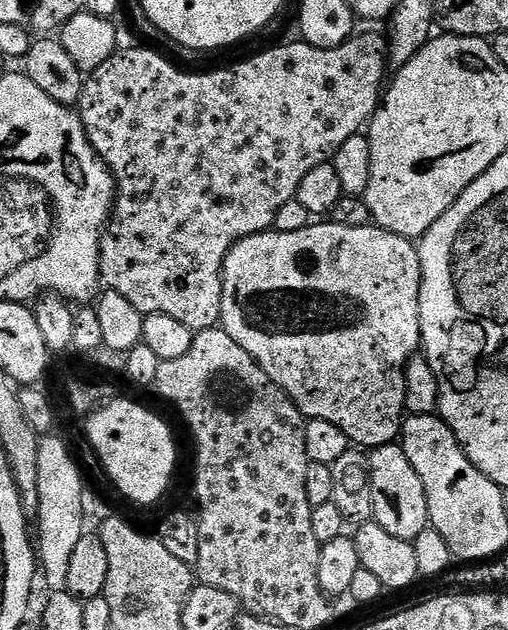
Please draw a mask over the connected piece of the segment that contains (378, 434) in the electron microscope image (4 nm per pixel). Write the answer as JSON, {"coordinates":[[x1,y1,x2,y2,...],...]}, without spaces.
{"coordinates":[[313,222,305,230,293,230,293,234,268,230,261,234,253,234,249,238,237,241,237,243,227,251,227,257,223,263,223,289,221,290,221,314,219,315,219,319,223,331,229,334,229,338,233,338,233,342,237,342,237,346,241,346,241,350,245,350,245,354,249,354,249,358,253,358,253,362,257,362,257,366,261,366,261,370,265,370,265,374,269,374,269,378,273,378,273,382,277,382,277,386,280,390,282,390,286,396,290,396,291,401,297,406,297,410,301,410,303,416,306,416,308,420,333,422,333,426,340,428,342,432,350,438,352,445,358,446,363,450,370,450,380,448,386,444,396,443,401,436,401,425,405,419,405,370,407,368,407,361,420,351,423,343,423,339,421,338,422,281,421,258,419,257,418,247,405,237,398,236,392,232,386,232,383,228,378,226,350,228,349,226,337,226,330,222]]}

